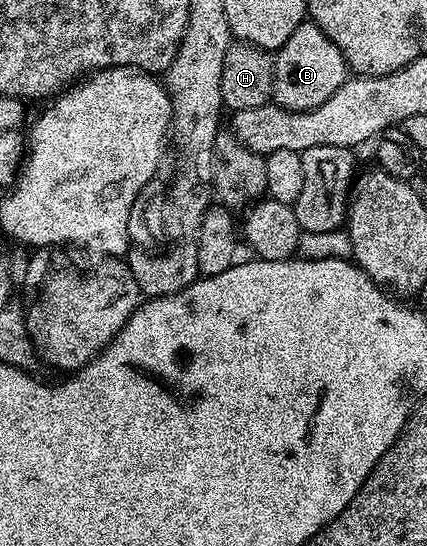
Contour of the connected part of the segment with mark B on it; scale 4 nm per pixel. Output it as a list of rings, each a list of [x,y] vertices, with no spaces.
[[[305,21],[290,33],[280,50],[275,52],[274,85],[271,102],[277,107],[286,107],[290,111],[308,111],[311,107],[322,105],[349,78],[350,68],[344,59],[344,51],[318,29],[318,25]]]

